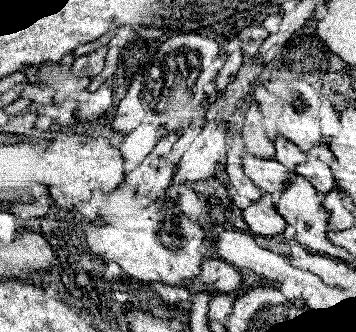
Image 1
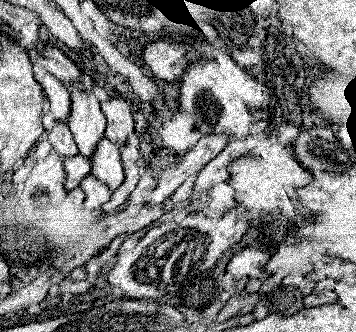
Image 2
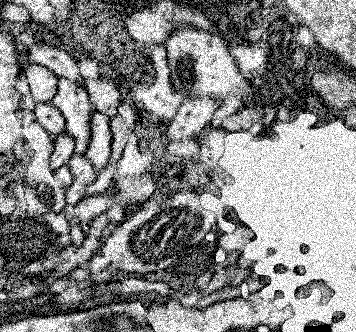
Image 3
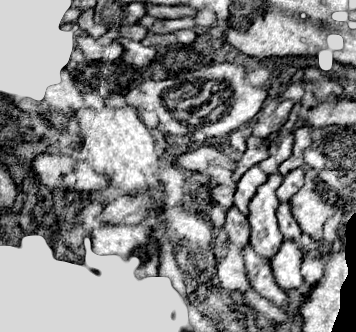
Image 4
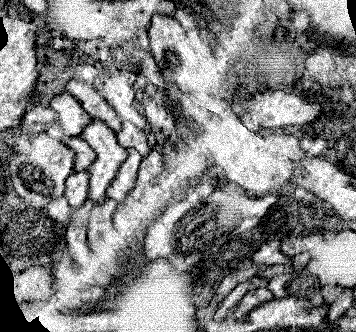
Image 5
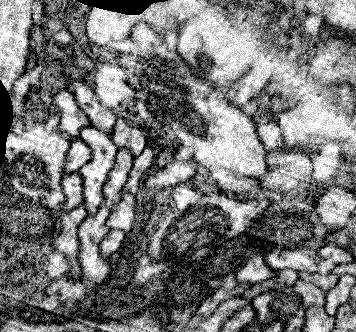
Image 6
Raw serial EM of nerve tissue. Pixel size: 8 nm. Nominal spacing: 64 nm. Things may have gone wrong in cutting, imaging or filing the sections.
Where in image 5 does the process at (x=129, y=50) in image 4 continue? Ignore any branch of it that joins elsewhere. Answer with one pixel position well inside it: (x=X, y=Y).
(x=269, y=255)

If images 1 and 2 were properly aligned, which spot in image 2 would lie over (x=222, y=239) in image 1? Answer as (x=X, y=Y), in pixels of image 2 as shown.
(x=159, y=101)

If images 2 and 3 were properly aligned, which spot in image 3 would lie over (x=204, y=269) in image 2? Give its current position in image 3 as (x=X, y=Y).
(x=194, y=245)

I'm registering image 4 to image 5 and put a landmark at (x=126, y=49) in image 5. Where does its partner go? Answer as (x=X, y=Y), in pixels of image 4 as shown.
(x=181, y=285)

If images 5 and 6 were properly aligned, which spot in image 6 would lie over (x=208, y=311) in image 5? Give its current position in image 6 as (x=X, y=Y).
(x=189, y=326)

